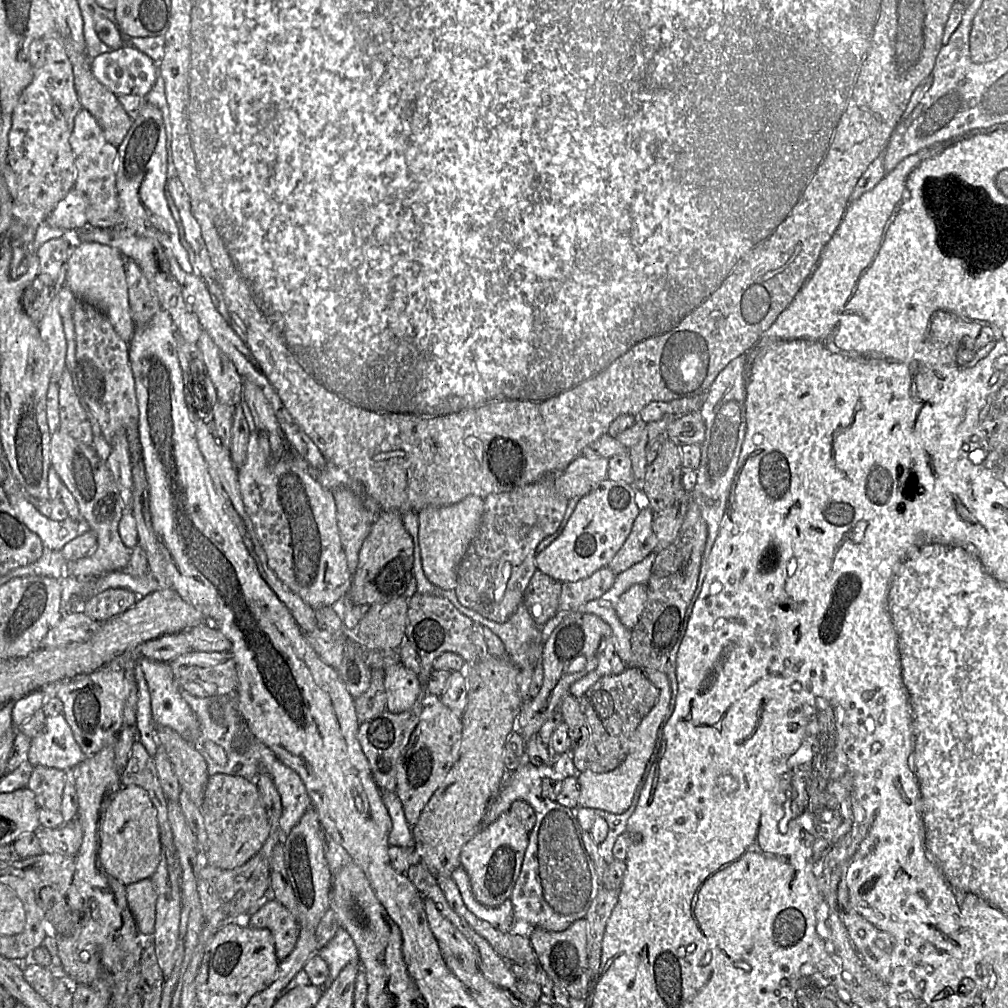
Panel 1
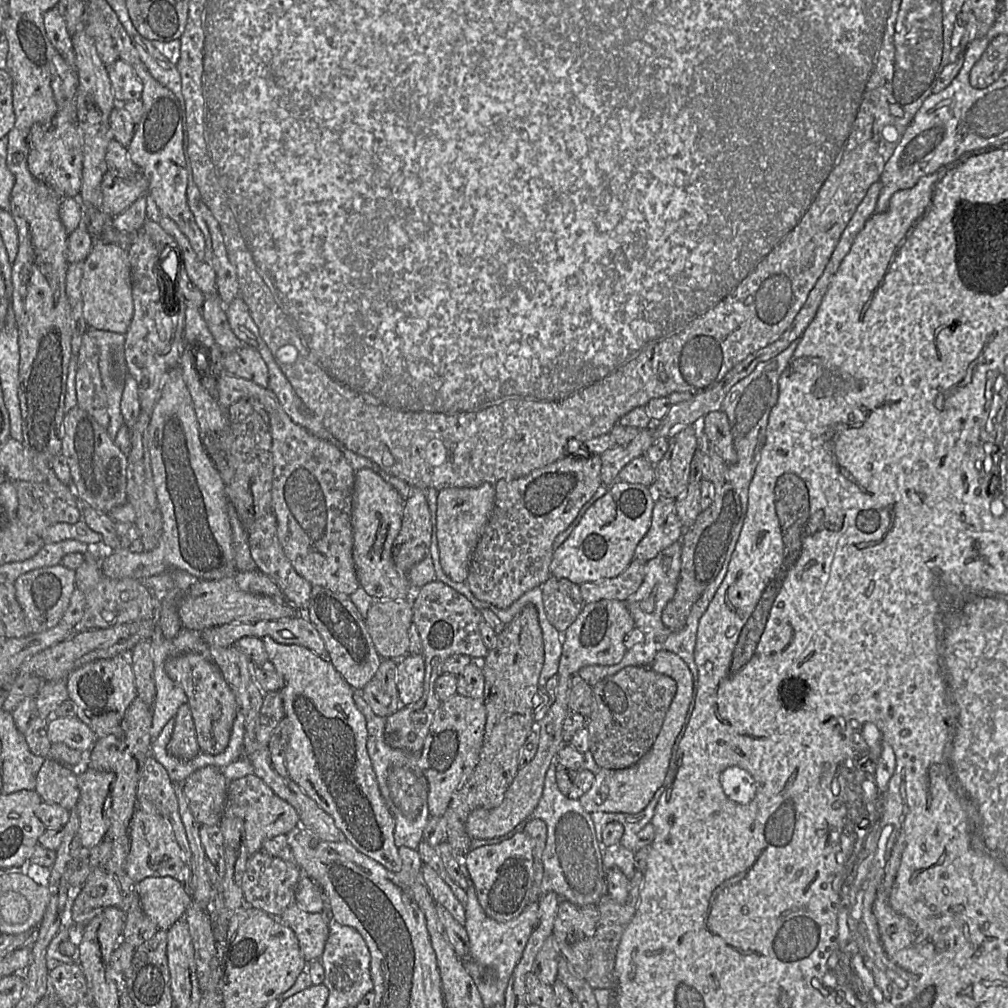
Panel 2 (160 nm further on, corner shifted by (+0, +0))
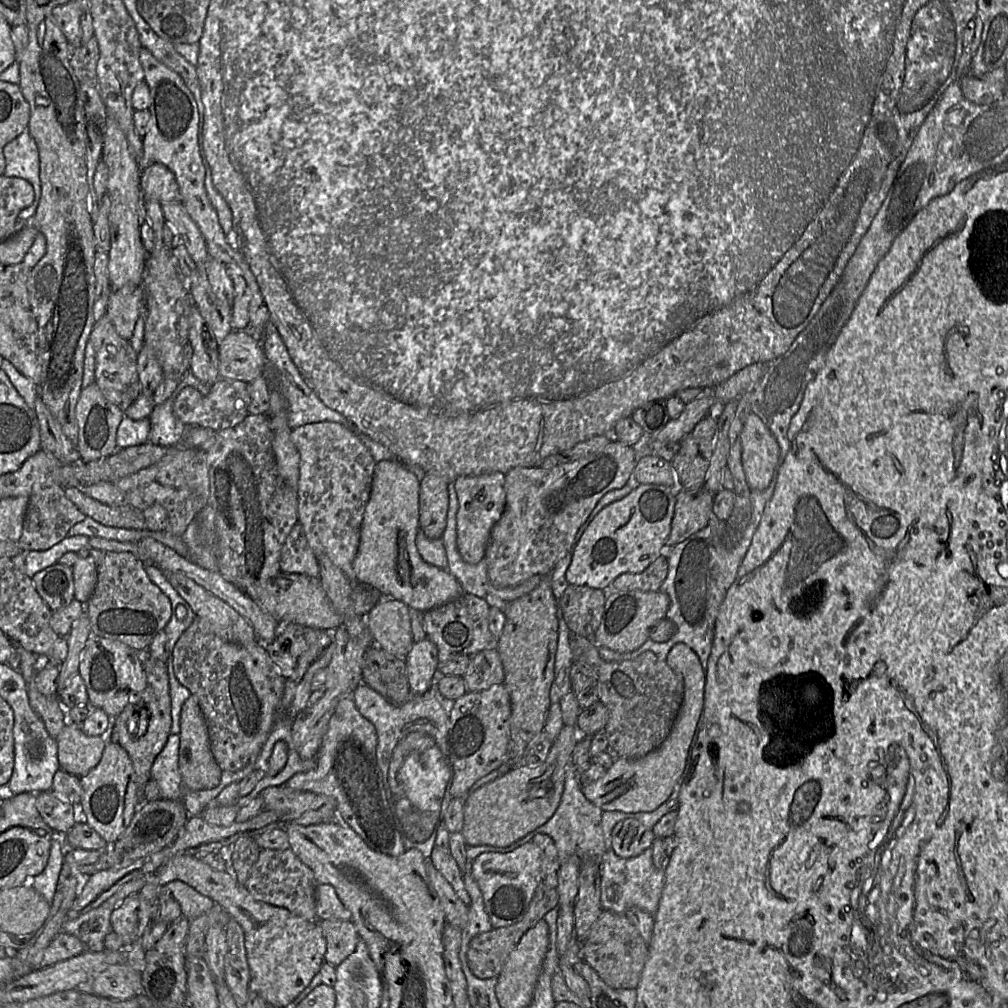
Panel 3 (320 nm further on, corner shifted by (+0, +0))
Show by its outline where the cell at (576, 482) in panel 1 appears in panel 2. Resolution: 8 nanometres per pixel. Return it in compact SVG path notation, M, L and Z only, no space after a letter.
M654 423L643 429L629 443L615 445L606 452L600 454L601 457L601 481L602 485L612 485L617 479L620 470L633 459L645 456L646 451L655 442Z

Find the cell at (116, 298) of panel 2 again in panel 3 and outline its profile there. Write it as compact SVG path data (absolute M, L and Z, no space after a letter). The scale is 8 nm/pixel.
M143 286L137 287L127 295L111 293L106 315L121 338L131 339L137 320L143 315L143 299Z

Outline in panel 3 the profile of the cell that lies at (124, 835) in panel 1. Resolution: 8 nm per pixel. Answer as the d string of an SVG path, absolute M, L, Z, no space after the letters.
M185 854L170 859L154 874L161 885L166 885L173 880L180 880L229 912L244 933L247 961L250 968L250 992L258 994L267 1002L278 1007L286 1007L310 984L325 963L326 940L318 925L318 920L307 920L294 915L285 908L255 900L246 886L237 881L233 872L215 870L196 856Z

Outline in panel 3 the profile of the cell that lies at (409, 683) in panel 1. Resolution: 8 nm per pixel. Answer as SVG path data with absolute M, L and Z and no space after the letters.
M431 640L414 643L404 661L413 696L422 695L434 686L439 676L439 660L437 646Z

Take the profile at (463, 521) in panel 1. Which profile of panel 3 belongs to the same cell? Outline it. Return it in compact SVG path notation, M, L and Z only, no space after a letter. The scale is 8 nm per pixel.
M501 472L460 476L451 482L458 500L457 548L463 560L469 564L476 564L484 558L490 532L504 511L506 502L504 483L505 474Z

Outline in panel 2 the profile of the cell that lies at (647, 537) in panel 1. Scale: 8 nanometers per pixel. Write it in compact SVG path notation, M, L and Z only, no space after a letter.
M659 497L653 508L650 528L638 543L634 559L639 561L653 559L673 543L680 542L683 533L675 500Z

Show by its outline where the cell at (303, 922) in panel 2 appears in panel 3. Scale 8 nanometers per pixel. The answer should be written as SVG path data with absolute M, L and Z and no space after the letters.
M330 919L318 920L326 940L324 961L332 966L340 965L351 955L360 938L351 920Z

